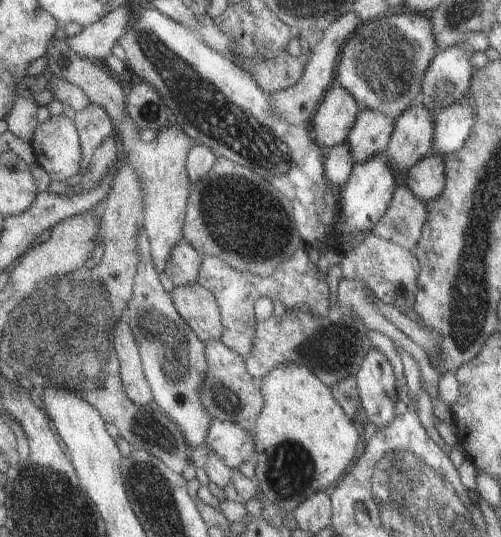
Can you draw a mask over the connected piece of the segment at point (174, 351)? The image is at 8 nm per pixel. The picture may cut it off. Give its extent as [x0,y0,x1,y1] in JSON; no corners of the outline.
[123,229,213,449]

